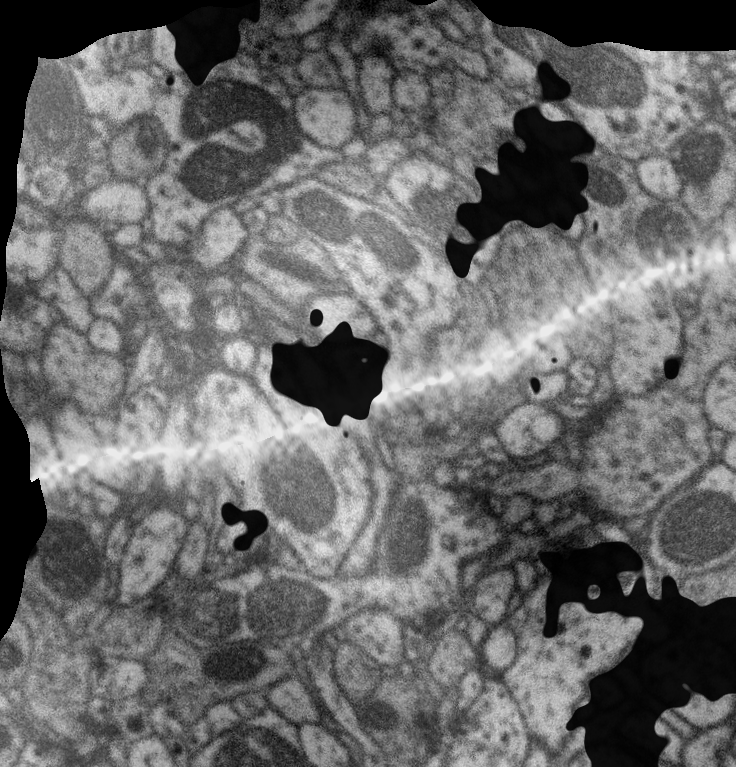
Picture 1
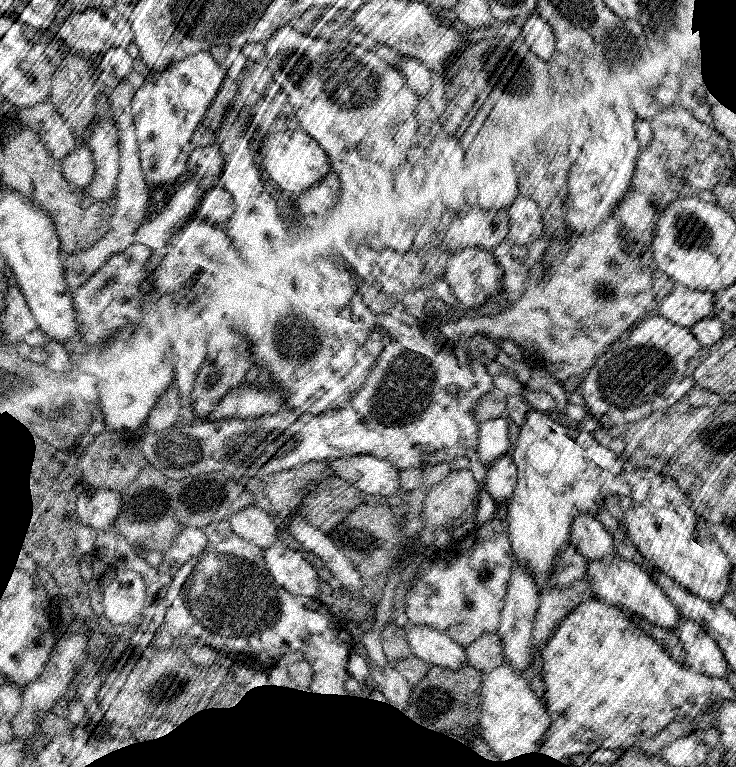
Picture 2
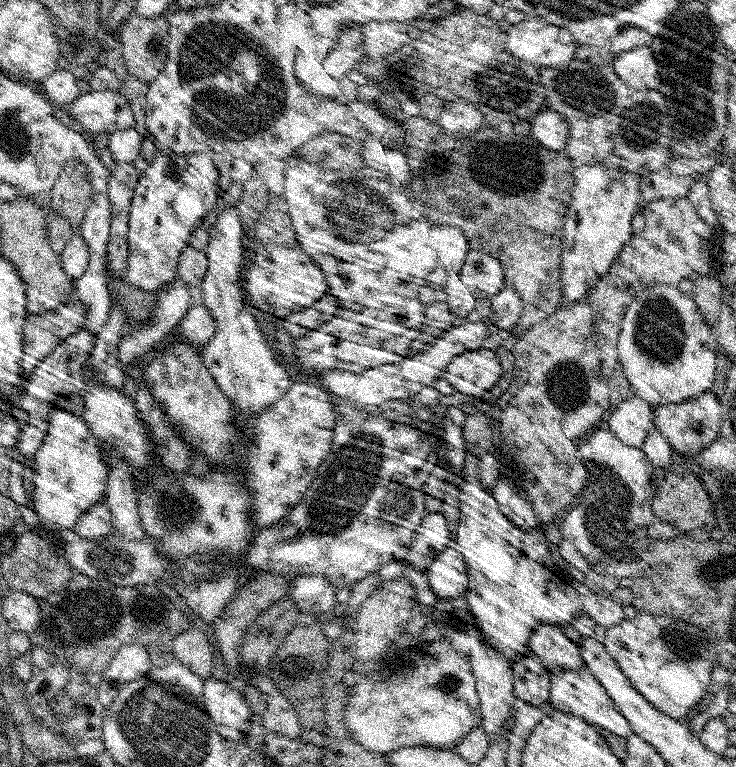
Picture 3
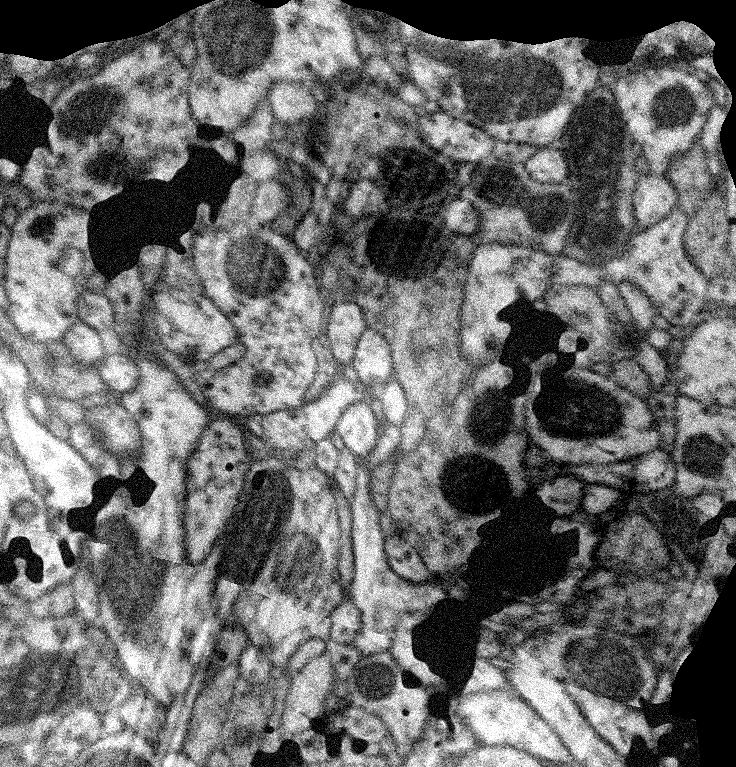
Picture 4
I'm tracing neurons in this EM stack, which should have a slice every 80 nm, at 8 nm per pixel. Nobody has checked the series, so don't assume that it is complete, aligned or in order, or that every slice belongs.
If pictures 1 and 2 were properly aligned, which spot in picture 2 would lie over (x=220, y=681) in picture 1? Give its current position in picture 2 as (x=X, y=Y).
(x=195, y=512)

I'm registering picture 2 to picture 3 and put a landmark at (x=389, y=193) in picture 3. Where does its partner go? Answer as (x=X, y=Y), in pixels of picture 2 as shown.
(x=380, y=59)

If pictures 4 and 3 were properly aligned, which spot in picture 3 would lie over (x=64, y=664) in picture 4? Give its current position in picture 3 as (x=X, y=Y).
(x=108, y=593)

